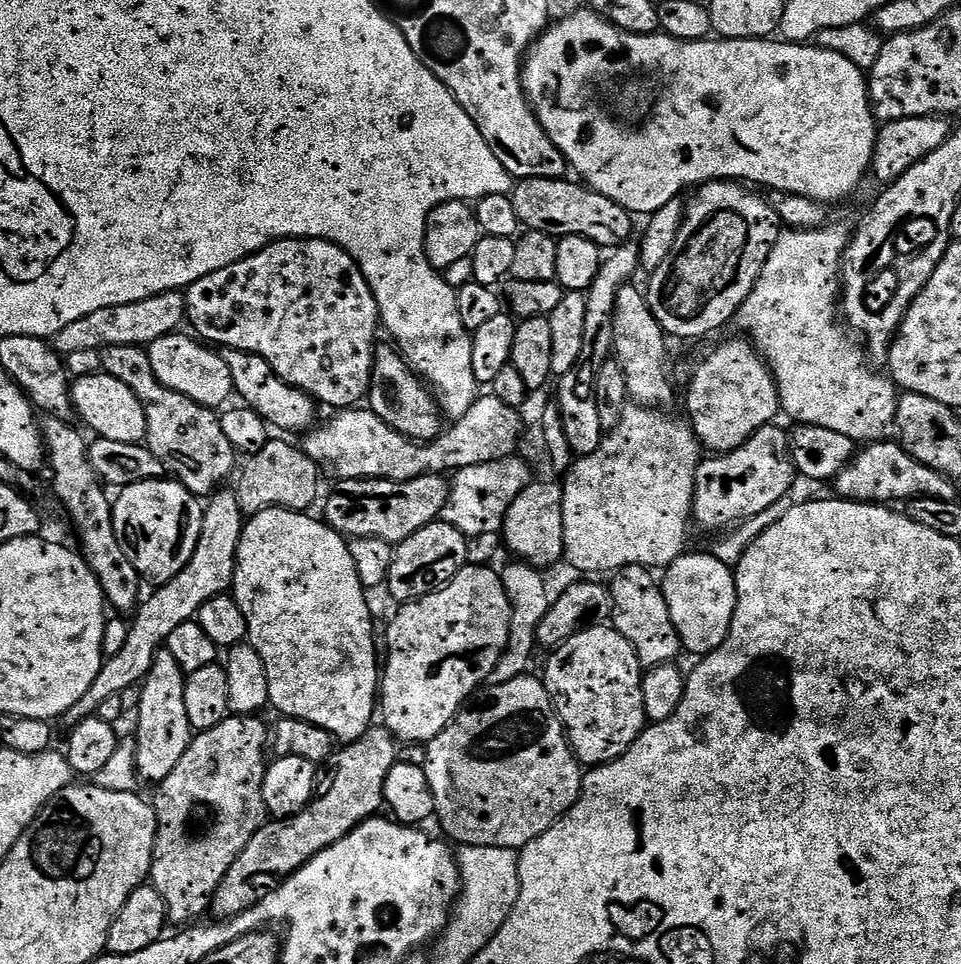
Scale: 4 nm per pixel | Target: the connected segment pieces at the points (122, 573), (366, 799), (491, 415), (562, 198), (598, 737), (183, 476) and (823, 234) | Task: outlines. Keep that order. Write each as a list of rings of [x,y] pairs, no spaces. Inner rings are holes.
[[[45,415],[39,425],[40,435],[44,438],[46,468],[52,471],[52,488],[56,491],[57,498],[64,503],[64,508],[80,535],[79,547],[82,549],[84,561],[90,566],[94,578],[98,578],[105,601],[120,611],[117,613],[135,613],[142,600],[142,578],[138,570],[134,570],[130,558],[126,558],[122,546],[118,546],[118,534],[114,534],[112,517],[113,501],[110,496],[108,500],[107,494],[104,493],[105,485],[97,479],[88,462],[89,441],[84,440],[85,433],[79,427],[74,428],[73,423],[59,420],[57,416]]]
[[[373,726],[362,738],[345,743],[328,759],[322,776],[322,787],[312,801],[288,820],[264,823],[250,838],[246,850],[238,854],[234,866],[226,870],[226,878],[212,895],[211,915],[216,918],[237,916],[250,910],[267,892],[277,888],[282,880],[306,866],[322,850],[334,846],[364,820],[373,819],[384,804],[386,774],[398,763],[398,741],[387,728]]]
[[[486,394],[486,397],[484,395],[482,397],[479,397],[474,406],[470,408],[464,414],[462,417],[459,417],[453,424],[455,424],[454,427],[452,427],[450,430],[445,429],[439,436],[436,437],[435,440],[431,440],[429,442],[419,442],[409,439],[407,436],[402,435],[400,432],[393,430],[390,425],[382,422],[380,418],[378,418],[377,415],[374,415],[372,413],[371,409],[368,408],[355,408],[355,409],[347,409],[344,411],[341,411],[340,413],[337,413],[330,422],[322,425],[317,425],[314,429],[311,429],[306,435],[305,435],[305,442],[302,442],[302,449],[304,453],[317,465],[318,468],[325,474],[325,475],[332,475],[334,476],[336,480],[369,480],[369,479],[379,479],[379,480],[394,480],[394,481],[409,481],[410,478],[416,478],[420,476],[426,476],[426,475],[441,475],[444,473],[447,473],[446,470],[450,470],[449,472],[457,472],[462,469],[469,468],[470,466],[476,466],[476,465],[484,465],[486,462],[490,461],[496,461],[496,460],[504,460],[508,456],[513,456],[517,453],[517,446],[518,446],[518,440],[520,441],[523,439],[526,425],[524,421],[522,420],[521,413],[519,412],[519,409],[512,408],[510,406],[506,406],[504,402],[501,402],[498,400],[498,398],[491,394]]]
[[[534,178],[521,180],[513,187],[510,195],[514,210],[518,210],[521,225],[529,232],[541,232],[554,237],[581,236],[590,238],[601,249],[611,250],[629,243],[632,236],[633,213],[628,212],[618,202],[603,196],[583,183],[571,184],[571,179],[547,180]]]
[[[611,626],[583,628],[570,637],[565,644],[551,653],[542,679],[548,697],[556,708],[556,714],[564,723],[572,753],[584,766],[599,766],[618,759],[640,736],[646,727],[642,682],[644,672],[634,646],[622,638],[622,634]]]
[[[106,348],[100,357],[102,371],[130,386],[134,398],[142,402],[142,410],[146,410],[146,447],[162,462],[165,473],[197,498],[207,498],[217,491],[223,485],[220,483],[233,475],[238,464],[238,453],[226,439],[219,415],[194,402],[194,398],[186,398],[186,394],[162,386],[144,348]]]
[[[844,224],[832,227],[785,227],[770,250],[770,258],[766,258],[766,266],[762,266],[762,274],[754,290],[736,313],[734,324],[742,331],[749,332],[744,334],[750,337],[756,351],[763,356],[764,363],[771,368],[785,417],[788,415],[796,420],[792,422],[797,425],[826,426],[826,430],[846,434],[846,438],[857,442],[880,442],[891,437],[888,435],[893,435],[896,427],[898,389],[883,371],[875,372],[868,365],[865,345],[845,327],[838,315],[844,251],[848,248],[850,228]]]

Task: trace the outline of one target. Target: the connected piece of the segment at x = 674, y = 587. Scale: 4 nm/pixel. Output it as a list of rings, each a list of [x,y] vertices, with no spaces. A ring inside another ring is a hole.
[[[685,551],[683,556],[668,565],[662,576],[662,587],[683,651],[693,652],[696,658],[703,658],[722,646],[730,630],[736,609],[736,577],[733,569],[717,556],[707,551],[692,551]]]

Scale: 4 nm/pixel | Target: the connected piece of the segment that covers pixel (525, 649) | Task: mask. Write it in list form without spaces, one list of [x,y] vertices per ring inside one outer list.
[[[524,561],[507,563],[501,571],[503,588],[506,590],[508,601],[511,606],[510,634],[507,638],[507,646],[498,666],[490,672],[487,678],[487,685],[502,685],[505,682],[513,681],[518,676],[527,673],[527,668],[534,650],[536,651],[536,632],[546,616],[552,601],[551,594],[542,578],[543,573],[527,564]]]

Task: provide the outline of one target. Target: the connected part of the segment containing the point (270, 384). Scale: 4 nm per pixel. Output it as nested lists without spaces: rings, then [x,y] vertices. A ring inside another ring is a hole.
[[[229,348],[223,353],[223,358],[226,366],[230,366],[234,392],[245,398],[248,407],[253,408],[273,429],[281,428],[284,432],[303,433],[317,423],[317,401],[300,389],[290,387],[262,357]]]

